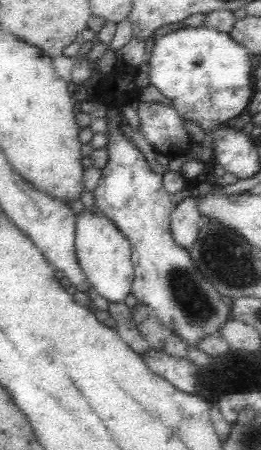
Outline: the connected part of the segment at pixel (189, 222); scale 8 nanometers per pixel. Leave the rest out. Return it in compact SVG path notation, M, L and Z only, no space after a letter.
M194 194L175 205L170 214L170 230L175 243L189 249L197 241L202 222Z

